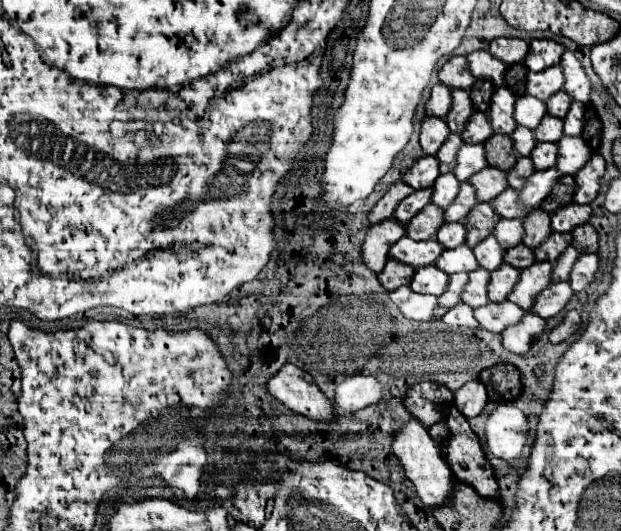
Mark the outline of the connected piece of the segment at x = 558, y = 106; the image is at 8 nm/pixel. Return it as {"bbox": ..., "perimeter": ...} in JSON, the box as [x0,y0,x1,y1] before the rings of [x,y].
{"bbox":[547,91,571,119],"perimeter":[[[557,91],[549,101],[547,101],[547,113],[553,115],[553,117],[559,117],[563,119],[569,111],[569,105],[571,105],[571,97],[565,93],[565,91]]]}

